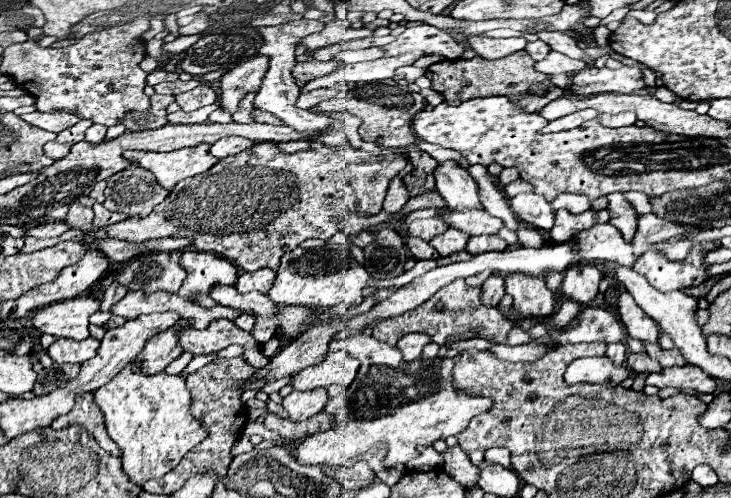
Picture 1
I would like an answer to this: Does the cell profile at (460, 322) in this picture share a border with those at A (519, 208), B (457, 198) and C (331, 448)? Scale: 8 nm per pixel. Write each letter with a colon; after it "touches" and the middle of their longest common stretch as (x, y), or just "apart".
A: apart
B: apart
C: touches (383, 340)

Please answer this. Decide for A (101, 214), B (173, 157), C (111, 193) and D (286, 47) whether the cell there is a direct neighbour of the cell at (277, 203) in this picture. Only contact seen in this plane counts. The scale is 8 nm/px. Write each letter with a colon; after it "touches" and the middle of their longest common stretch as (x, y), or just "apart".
A: touches (115, 223)
B: touches (194, 175)
C: touches (152, 210)
D: touches (333, 144)

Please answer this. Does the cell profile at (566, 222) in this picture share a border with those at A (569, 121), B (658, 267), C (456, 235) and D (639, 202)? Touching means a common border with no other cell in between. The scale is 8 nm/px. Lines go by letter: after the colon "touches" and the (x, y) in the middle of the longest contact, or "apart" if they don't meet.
A: apart
B: apart
C: apart
D: apart

